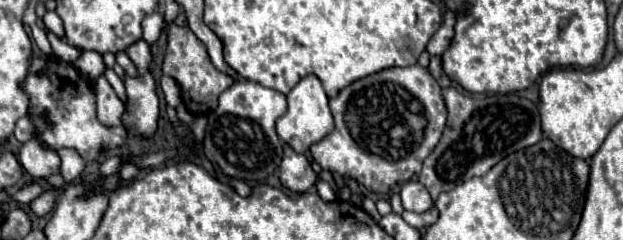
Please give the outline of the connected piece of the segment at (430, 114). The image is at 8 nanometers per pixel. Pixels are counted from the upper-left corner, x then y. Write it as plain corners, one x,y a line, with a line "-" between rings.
421,65
389,67
369,77
357,79
341,89
337,97
329,99
329,105
335,117
335,129
327,137
311,145
313,159
333,175
351,177
365,185
365,189
377,193
387,193
387,189
403,185
421,171
423,159
439,143
441,131
447,121
447,107
441,97
441,87

